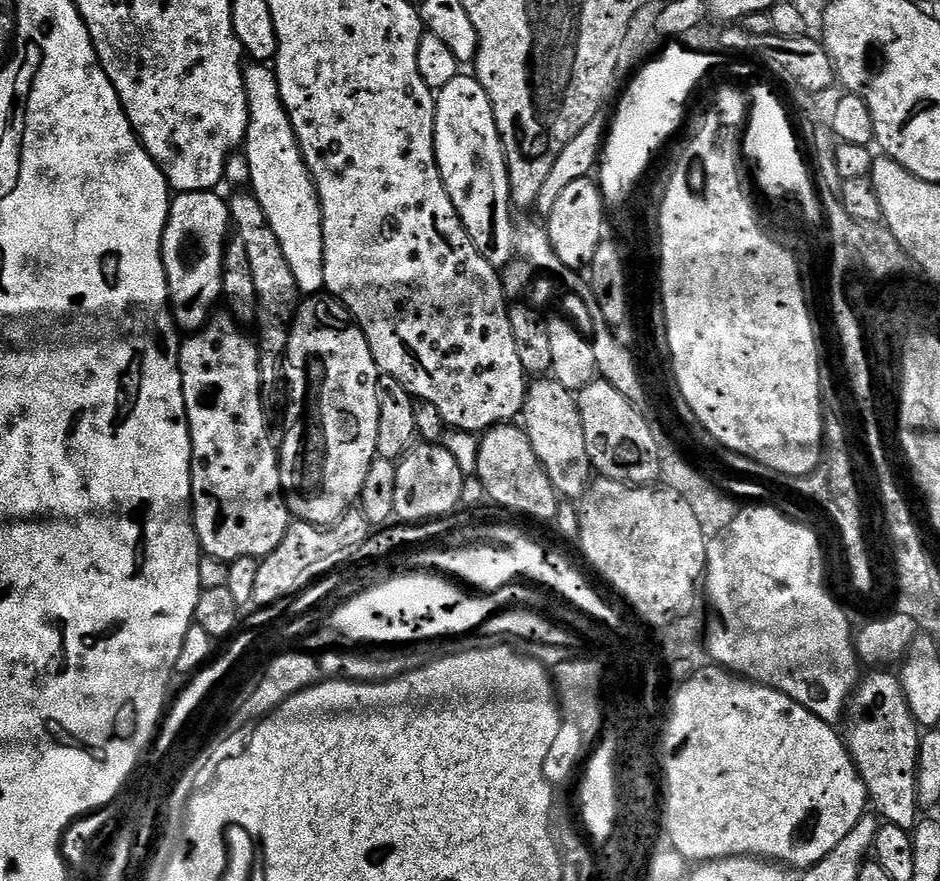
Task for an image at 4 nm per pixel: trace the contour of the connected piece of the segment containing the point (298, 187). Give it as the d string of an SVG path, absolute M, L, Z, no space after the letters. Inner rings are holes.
M264 62L249 63L244 69L244 89L248 99L248 133L244 139L242 151L250 162L251 191L258 198L270 222L270 230L274 230L274 235L278 237L278 242L282 246L282 254L286 254L286 262L290 262L294 282L298 282L301 293L323 293L325 291L324 223L320 199L316 196L316 184L312 181L312 175L308 173L308 168L304 165L304 155L298 138L294 134L294 126L284 108L275 71Z

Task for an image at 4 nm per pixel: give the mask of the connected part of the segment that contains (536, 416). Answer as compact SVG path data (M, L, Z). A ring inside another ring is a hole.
M555 378L533 379L524 400L522 424L557 493L564 498L583 497L594 469L586 454L586 434L582 434L582 418L574 393Z

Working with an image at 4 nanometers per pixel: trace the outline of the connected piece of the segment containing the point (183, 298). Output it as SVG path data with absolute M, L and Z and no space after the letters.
M216 190L182 192L168 205L168 221L160 253L168 279L172 319L188 334L209 323L212 307L222 300L222 262L224 245L230 239L230 217L228 200L218 193Z

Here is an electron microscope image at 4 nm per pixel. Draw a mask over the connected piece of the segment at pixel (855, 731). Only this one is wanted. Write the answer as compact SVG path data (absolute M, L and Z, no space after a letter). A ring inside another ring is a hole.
M892 670L869 672L872 673L865 680L863 677L857 683L856 691L846 705L842 736L879 819L912 830L922 812L920 789L916 786L922 729L906 702L899 675Z

